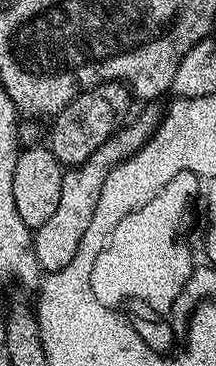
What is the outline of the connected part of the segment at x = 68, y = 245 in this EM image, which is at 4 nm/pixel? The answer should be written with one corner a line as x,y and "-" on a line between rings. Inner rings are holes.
143,113
134,124
126,123
113,134
110,140
103,142
103,146
99,146
99,150
95,150
91,158
87,158
87,162
76,165
72,170
64,173
59,206
56,207
55,214
41,228
36,229
33,237
35,254
42,273
63,270
63,266
67,266
67,262
75,258
75,250
79,250
79,242
83,242
83,234
91,222
91,217
95,215
99,194
103,194
103,182
107,182
107,174
118,164
135,155
149,141
158,123
158,113

